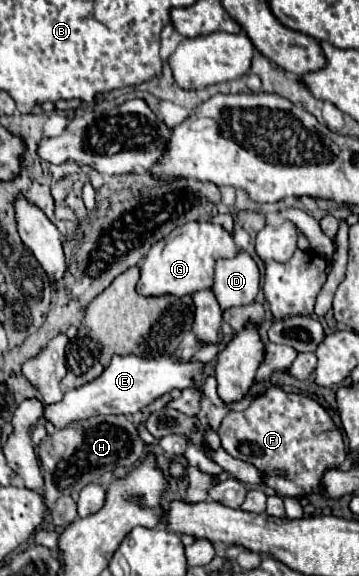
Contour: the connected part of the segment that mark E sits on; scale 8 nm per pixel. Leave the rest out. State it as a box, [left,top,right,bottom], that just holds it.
[44,356,204,430]

